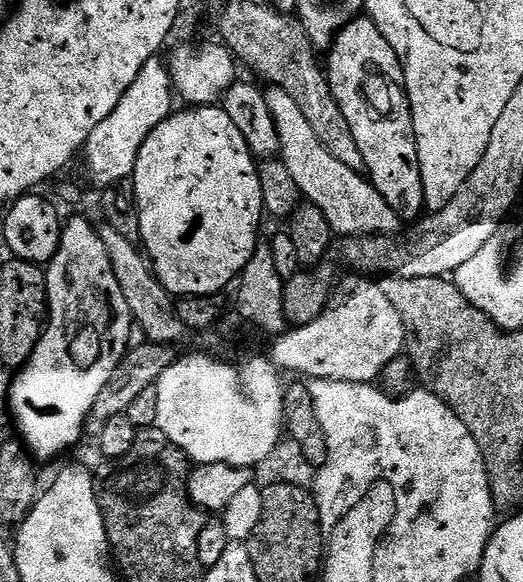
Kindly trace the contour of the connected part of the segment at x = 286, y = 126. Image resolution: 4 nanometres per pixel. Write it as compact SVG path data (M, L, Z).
M271 86L266 89L269 114L277 126L279 156L289 166L289 174L297 181L302 199L315 204L329 222L332 233L340 237L377 236L400 231L399 216L390 200L371 185L362 172L355 172L338 161L317 138L316 131L305 118L297 102L285 90Z

